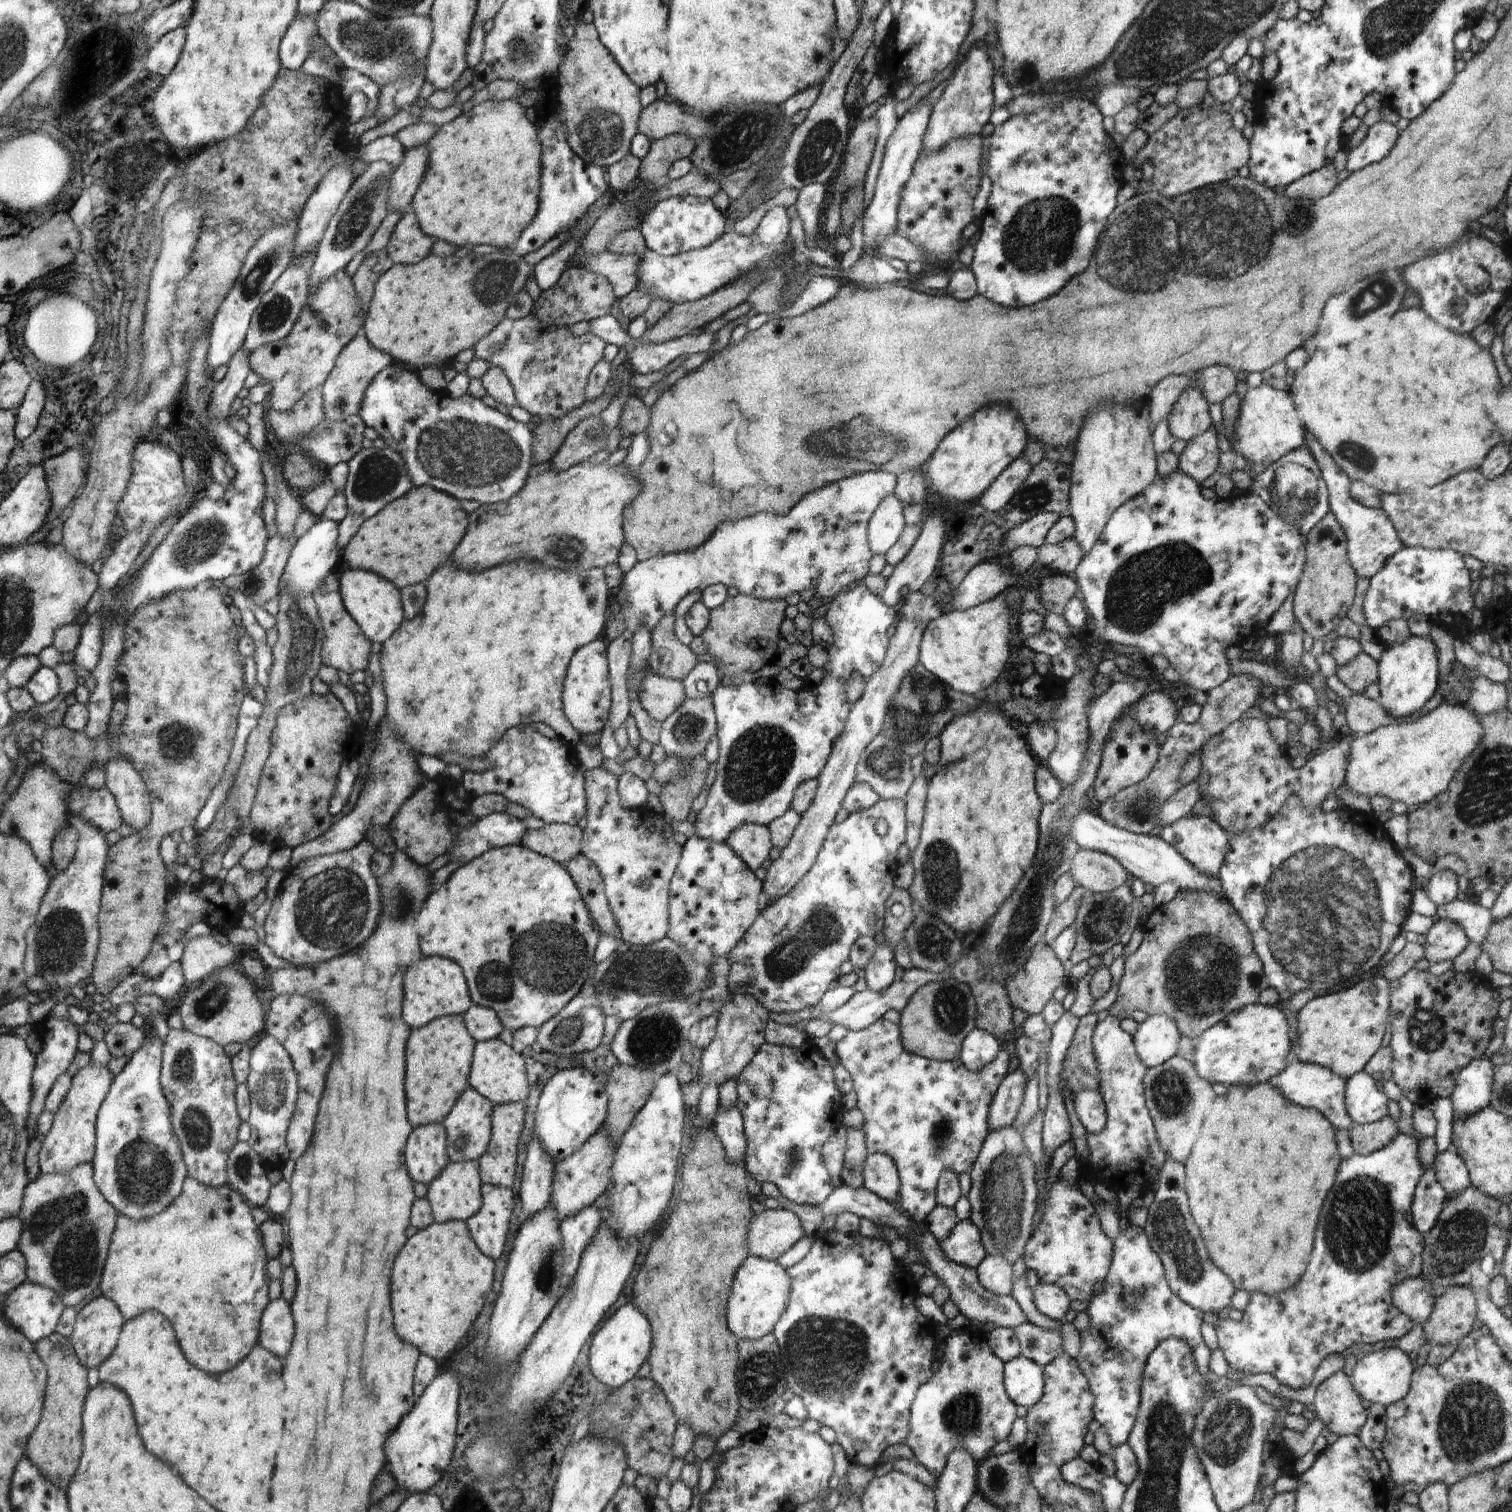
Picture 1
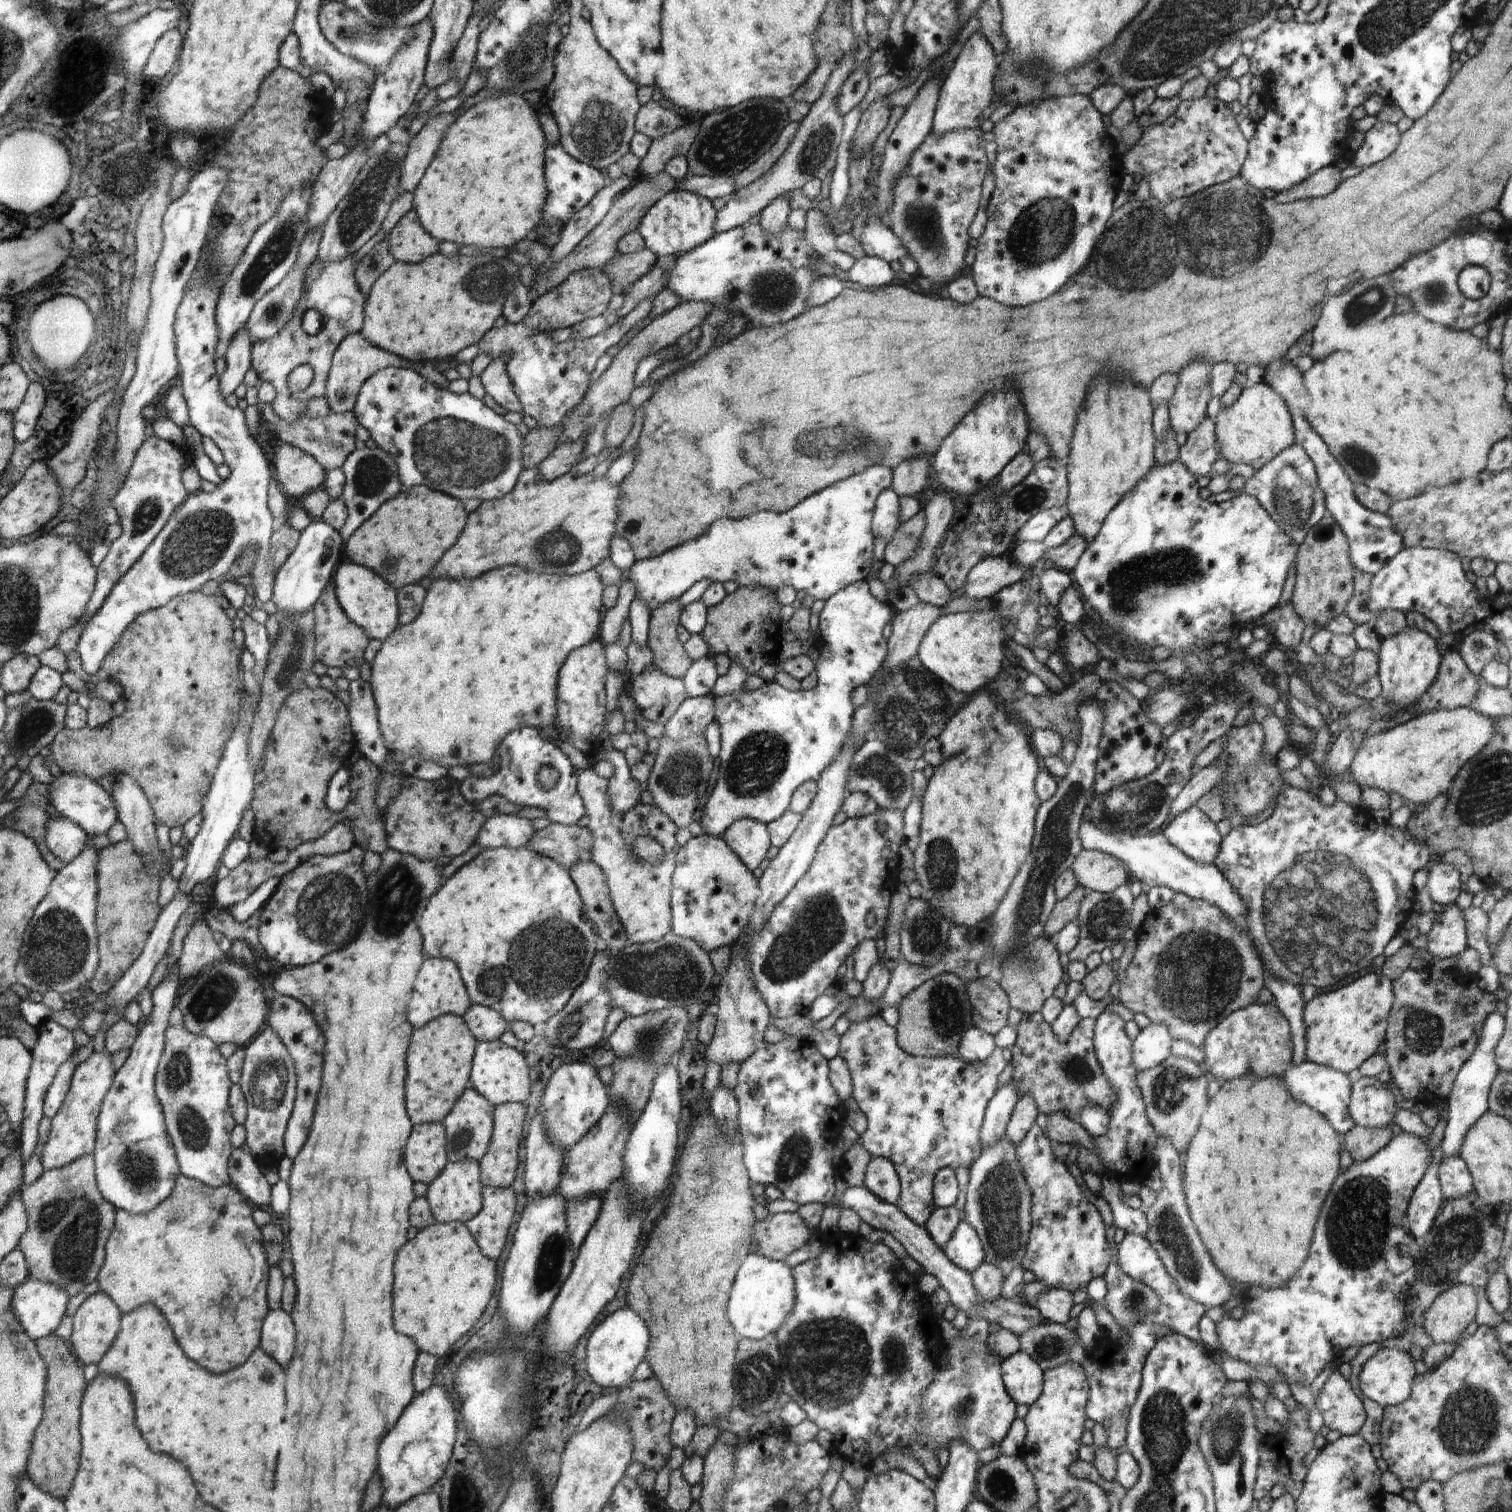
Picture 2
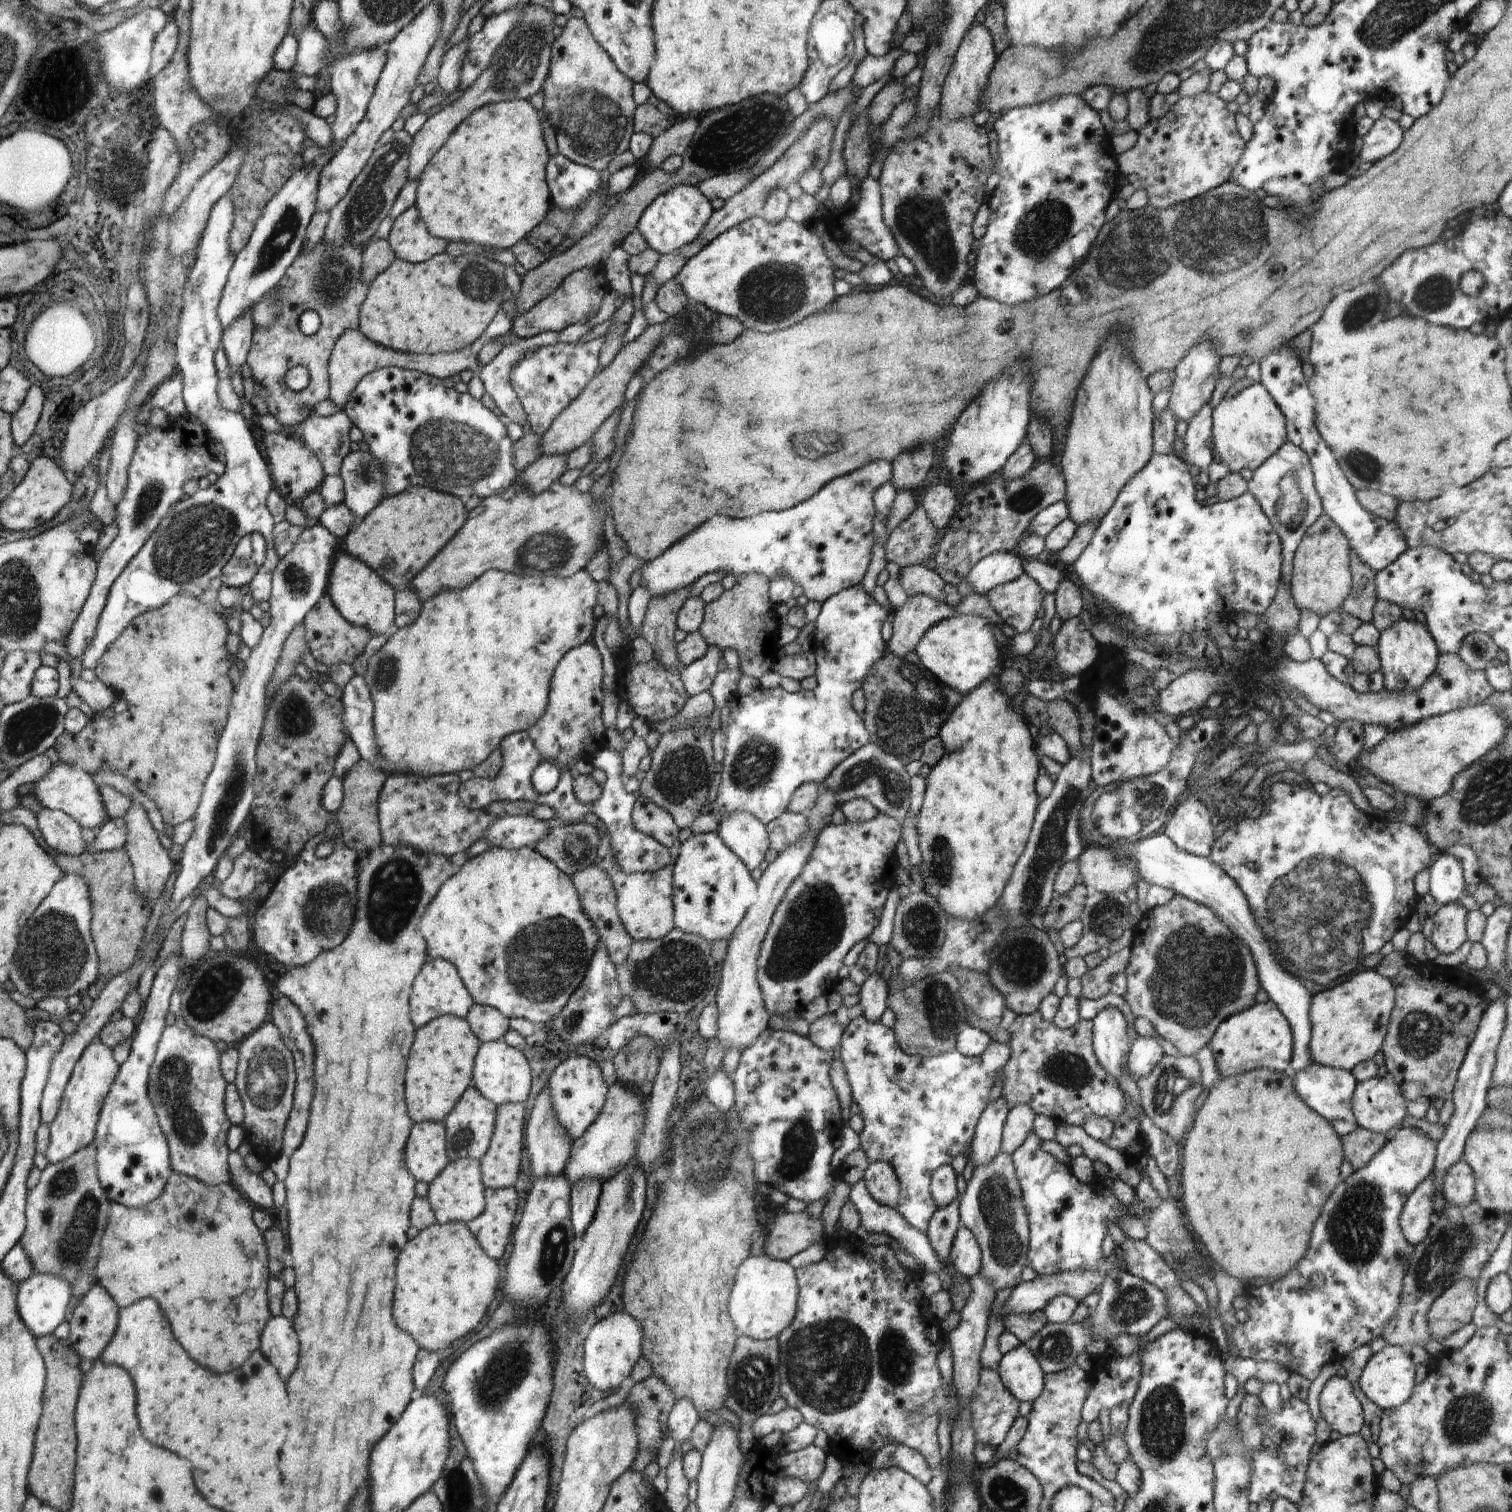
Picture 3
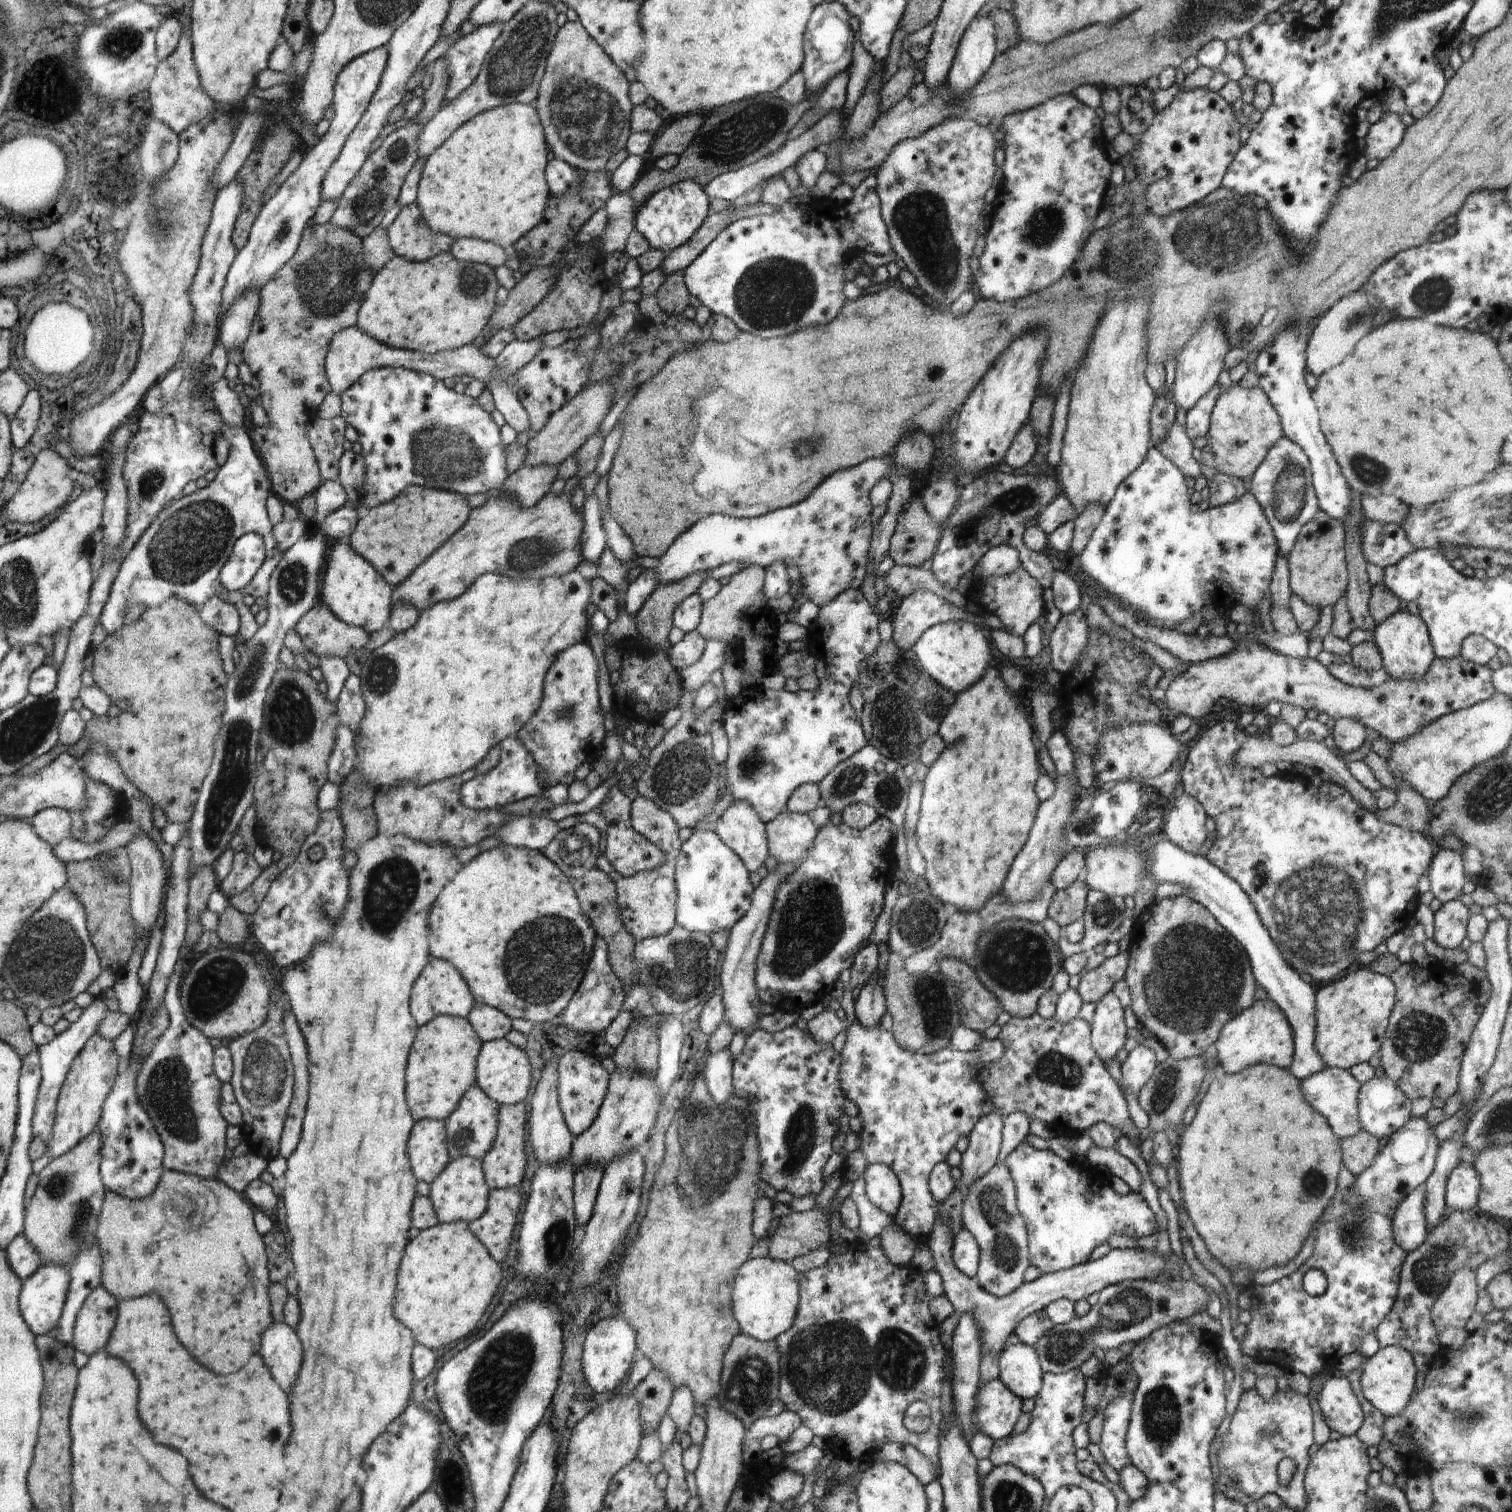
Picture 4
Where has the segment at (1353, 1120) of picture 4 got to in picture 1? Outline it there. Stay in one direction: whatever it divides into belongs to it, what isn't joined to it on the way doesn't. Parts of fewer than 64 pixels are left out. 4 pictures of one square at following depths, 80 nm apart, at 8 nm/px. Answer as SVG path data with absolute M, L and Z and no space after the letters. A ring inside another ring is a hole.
M1291 1058L1288 1066L1277 1074L1272 1082L1290 1102L1321 1112L1336 1130L1352 1130L1355 1122L1348 1116L1345 1105L1346 1080L1329 1068L1317 1064L1303 1063Z

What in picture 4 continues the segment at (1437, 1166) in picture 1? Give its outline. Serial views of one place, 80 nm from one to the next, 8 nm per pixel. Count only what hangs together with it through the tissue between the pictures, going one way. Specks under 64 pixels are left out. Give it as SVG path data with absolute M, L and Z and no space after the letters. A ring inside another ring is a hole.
M1458 1165L1448 1175L1445 1184L1445 1203L1450 1211L1469 1211L1477 1206L1480 1175L1472 1165Z

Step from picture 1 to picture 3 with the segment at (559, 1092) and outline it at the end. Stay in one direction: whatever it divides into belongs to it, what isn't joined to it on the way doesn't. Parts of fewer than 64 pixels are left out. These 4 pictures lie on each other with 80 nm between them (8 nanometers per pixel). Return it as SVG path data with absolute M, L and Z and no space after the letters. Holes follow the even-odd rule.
M571 1056L563 1060L549 1077L549 1091L557 1119L565 1126L571 1139L575 1141L590 1130L590 1126L602 1114L606 1106L606 1084L602 1080L597 1062L585 1056Z

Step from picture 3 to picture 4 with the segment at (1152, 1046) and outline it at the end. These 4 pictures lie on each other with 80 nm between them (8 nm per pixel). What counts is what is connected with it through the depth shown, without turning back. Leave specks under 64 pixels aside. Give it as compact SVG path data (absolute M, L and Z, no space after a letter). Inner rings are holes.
M1143 1045L1136 1046L1121 1063L1120 1074L1123 1088L1138 1095L1151 1079L1156 1065L1156 1057L1152 1050Z

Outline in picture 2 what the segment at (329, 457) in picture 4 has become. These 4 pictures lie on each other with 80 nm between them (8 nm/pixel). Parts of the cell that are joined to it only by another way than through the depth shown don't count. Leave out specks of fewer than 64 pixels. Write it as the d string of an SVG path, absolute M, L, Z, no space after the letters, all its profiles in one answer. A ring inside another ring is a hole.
M352 412L331 413L328 416L309 417L307 414L303 419L298 419L293 423L286 421L278 421L277 423L269 423L269 426L284 443L296 445L303 449L305 453L311 454L324 468L329 471L332 469L340 469L344 464L347 456L356 449L355 430L359 422Z

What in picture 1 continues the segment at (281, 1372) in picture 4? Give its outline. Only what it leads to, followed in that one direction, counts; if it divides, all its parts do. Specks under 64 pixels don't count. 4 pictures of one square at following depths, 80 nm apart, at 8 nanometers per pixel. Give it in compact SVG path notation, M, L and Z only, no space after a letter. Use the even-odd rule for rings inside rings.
M282 1297L273 1300L264 1311L262 1332L258 1344L286 1356L290 1352L290 1344L294 1338L294 1322L292 1322L291 1305Z

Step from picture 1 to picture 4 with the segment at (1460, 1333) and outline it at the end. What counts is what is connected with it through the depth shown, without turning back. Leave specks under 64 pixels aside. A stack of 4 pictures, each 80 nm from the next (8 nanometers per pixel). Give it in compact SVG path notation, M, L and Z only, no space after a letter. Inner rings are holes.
M1460 1267L1446 1288L1440 1293L1431 1310L1434 1326L1442 1332L1445 1328L1464 1328L1472 1313L1476 1311L1477 1291L1475 1271Z

